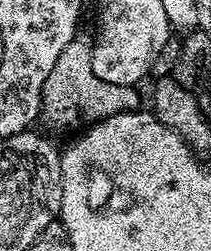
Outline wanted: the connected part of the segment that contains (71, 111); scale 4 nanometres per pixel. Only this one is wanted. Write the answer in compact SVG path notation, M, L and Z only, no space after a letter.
M70 47L58 55L58 63L54 63L54 71L44 84L44 98L40 104L43 120L48 120L56 129L72 129L79 121L95 123L105 121L115 113L127 113L141 108L137 90L131 85L106 83L94 75L91 48L76 50Z

